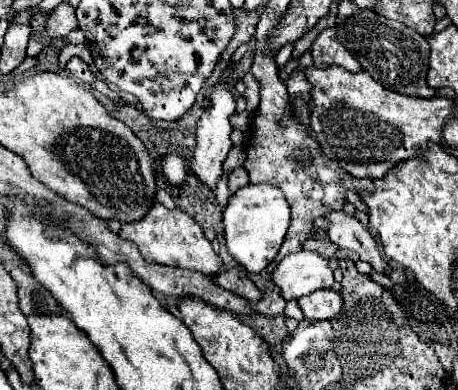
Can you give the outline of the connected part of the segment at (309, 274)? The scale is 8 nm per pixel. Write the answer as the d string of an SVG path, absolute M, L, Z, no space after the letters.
M294 252L286 256L272 272L272 282L280 288L284 300L298 300L322 288L332 288L334 276L328 260L316 252Z

